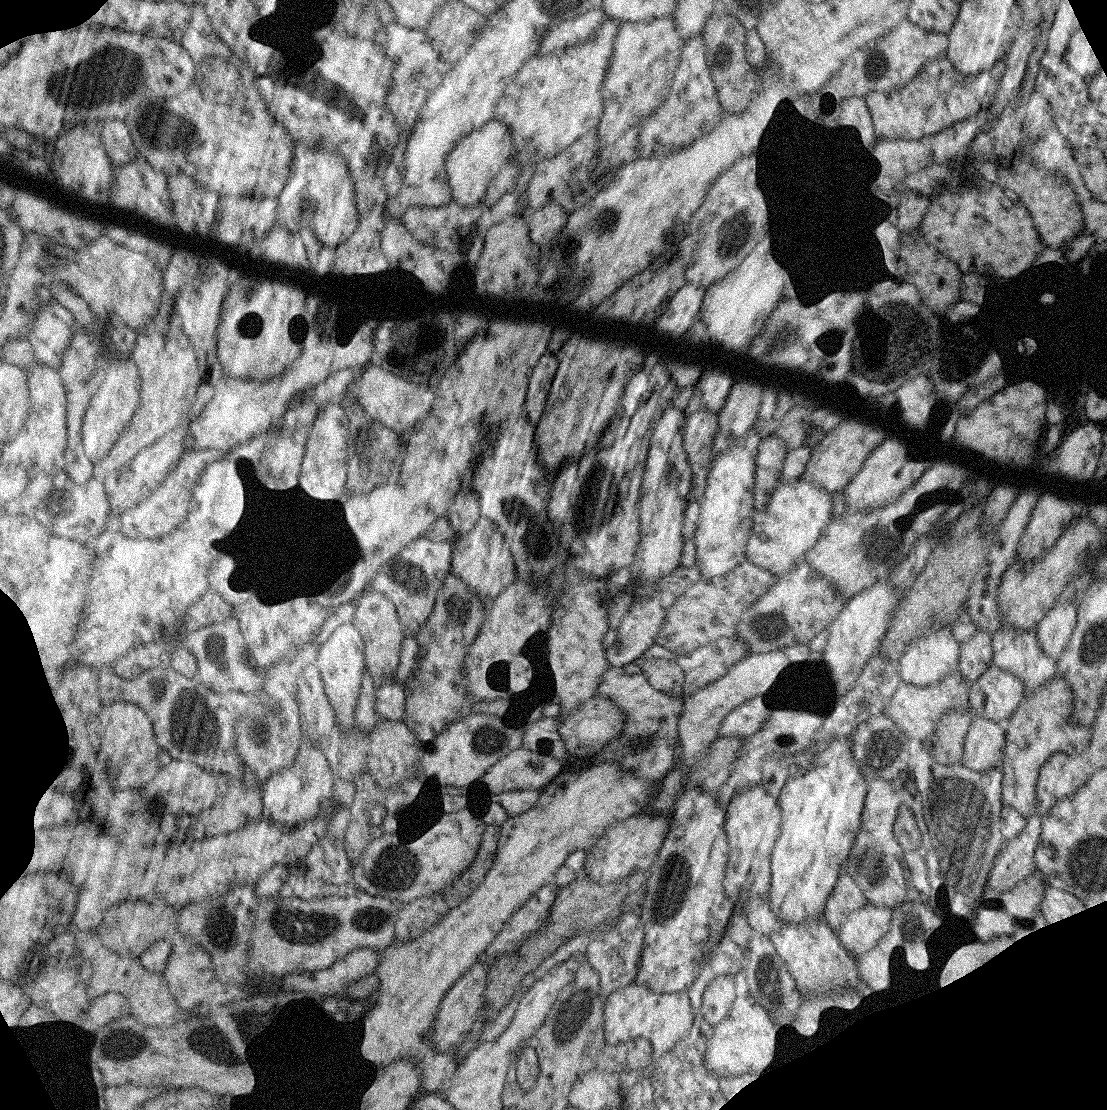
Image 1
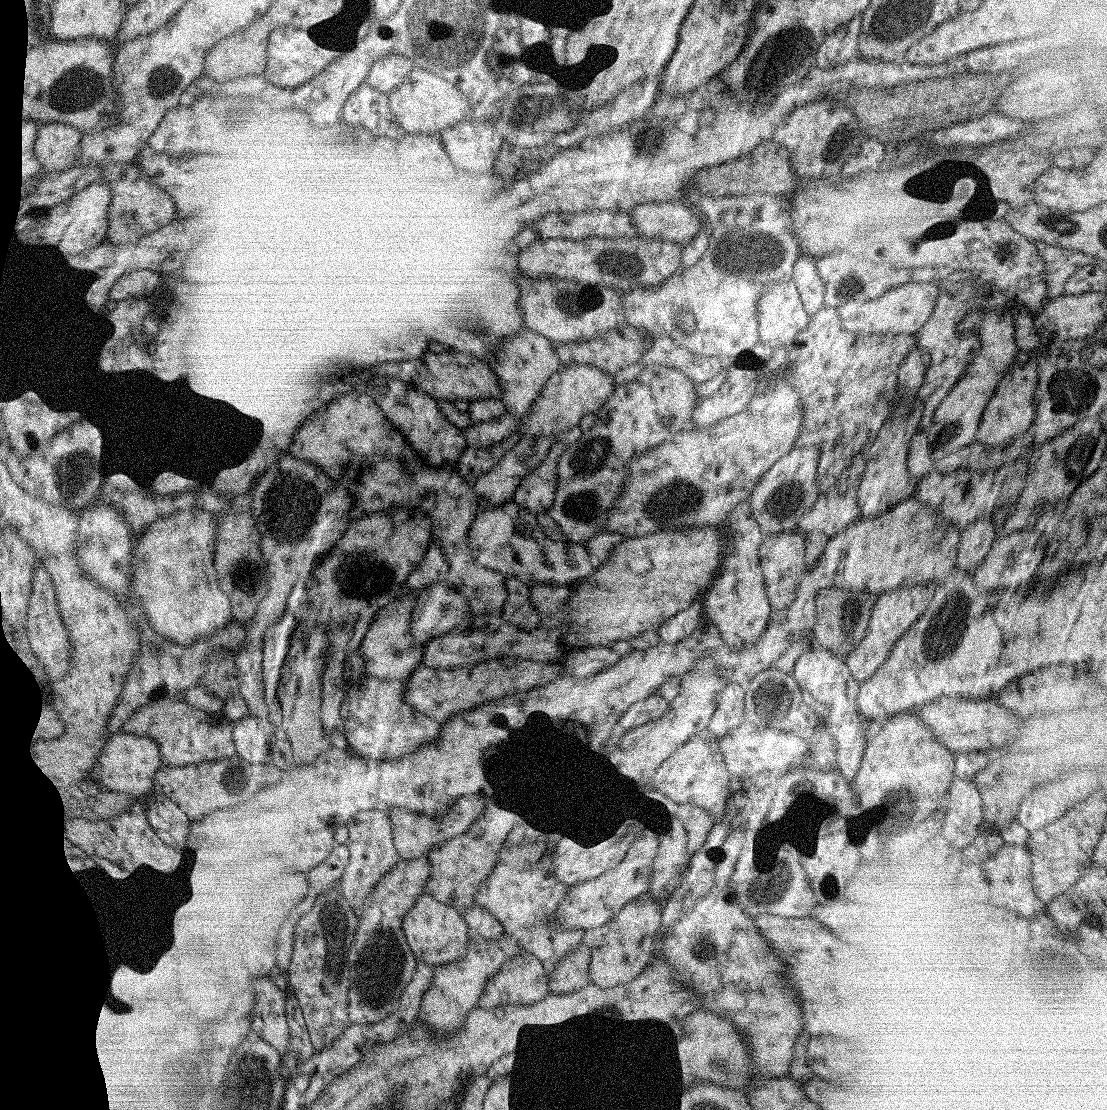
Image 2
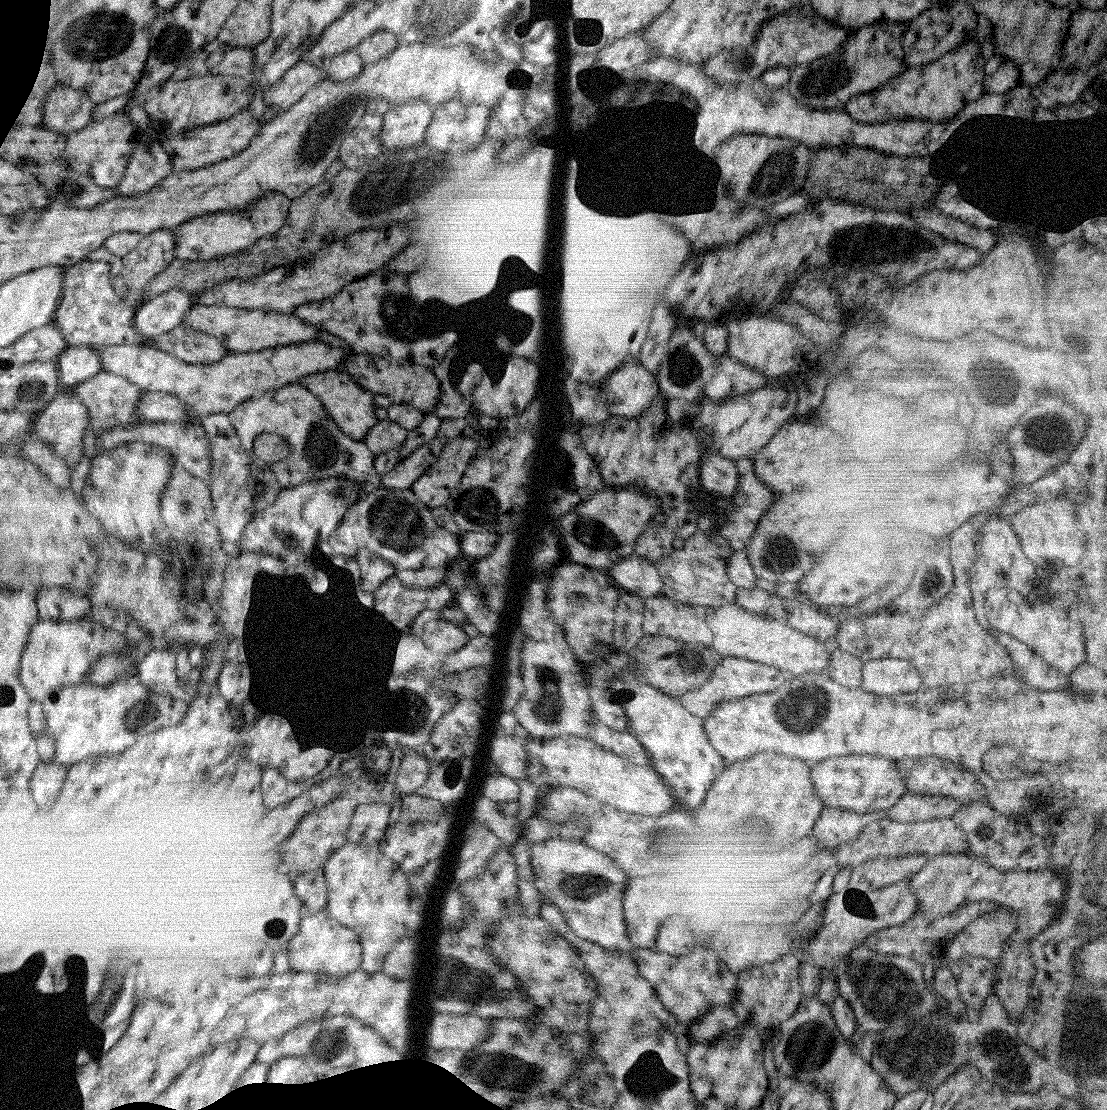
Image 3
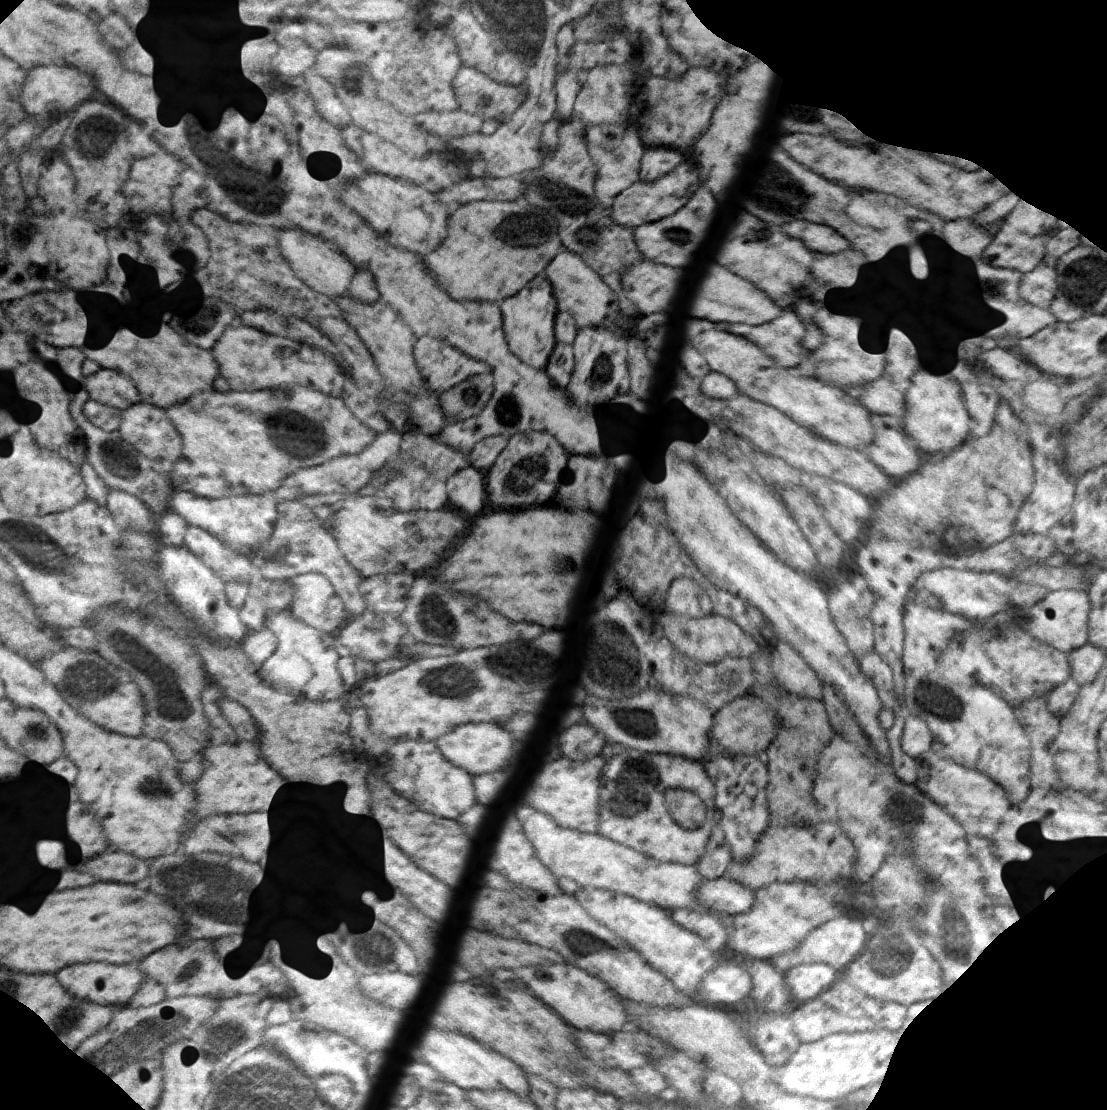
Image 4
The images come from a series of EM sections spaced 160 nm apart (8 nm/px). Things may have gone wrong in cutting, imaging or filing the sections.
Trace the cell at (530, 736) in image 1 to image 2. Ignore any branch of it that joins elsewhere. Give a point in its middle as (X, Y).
(811, 290)

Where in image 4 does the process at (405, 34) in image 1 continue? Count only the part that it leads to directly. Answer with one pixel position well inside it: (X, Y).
(819, 238)

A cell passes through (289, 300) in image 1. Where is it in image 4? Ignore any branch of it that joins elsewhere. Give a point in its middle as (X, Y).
(496, 250)

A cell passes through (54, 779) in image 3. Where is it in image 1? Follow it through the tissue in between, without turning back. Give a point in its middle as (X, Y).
(931, 8)

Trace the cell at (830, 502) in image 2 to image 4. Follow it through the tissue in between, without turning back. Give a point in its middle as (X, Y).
(468, 489)

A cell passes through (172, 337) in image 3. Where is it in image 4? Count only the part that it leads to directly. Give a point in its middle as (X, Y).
(707, 925)

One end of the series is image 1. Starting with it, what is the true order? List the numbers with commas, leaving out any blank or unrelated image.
1, 2, 3, 4

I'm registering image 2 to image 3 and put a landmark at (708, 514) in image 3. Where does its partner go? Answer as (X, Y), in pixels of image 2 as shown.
(889, 406)

